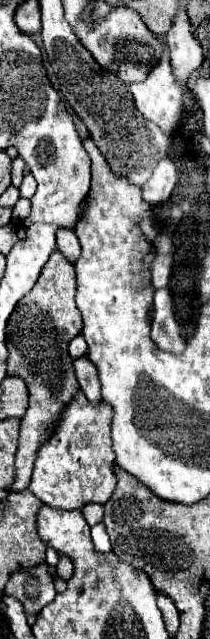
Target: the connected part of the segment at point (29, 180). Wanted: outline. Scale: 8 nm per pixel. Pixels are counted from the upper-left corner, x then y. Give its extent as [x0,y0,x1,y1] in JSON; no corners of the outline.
[20,174,36,198]

